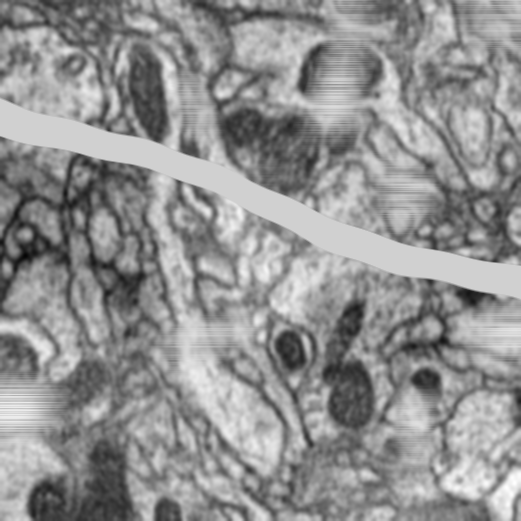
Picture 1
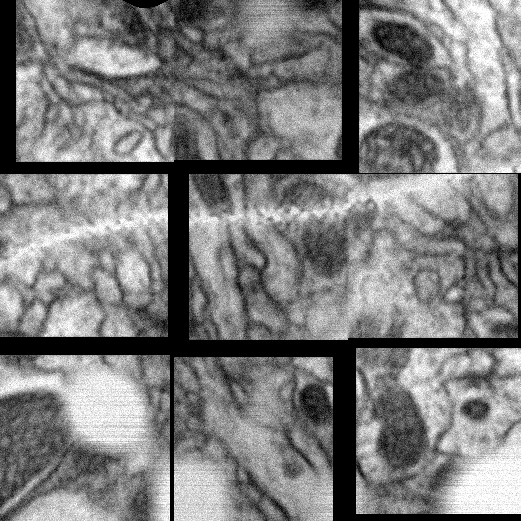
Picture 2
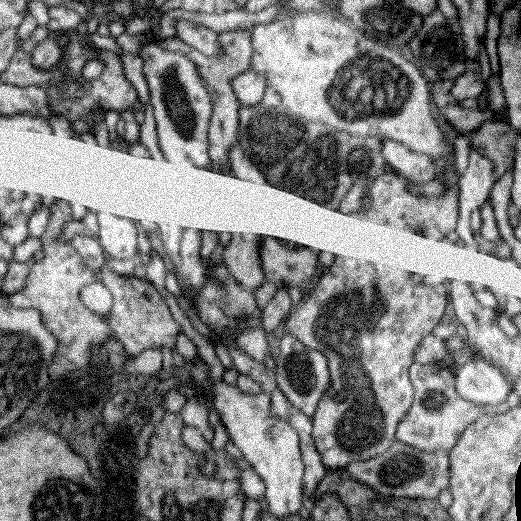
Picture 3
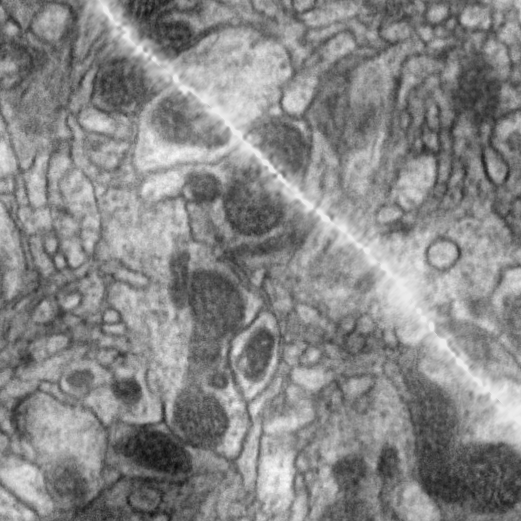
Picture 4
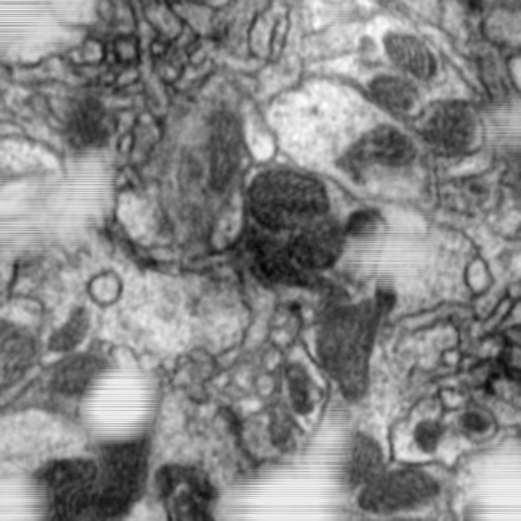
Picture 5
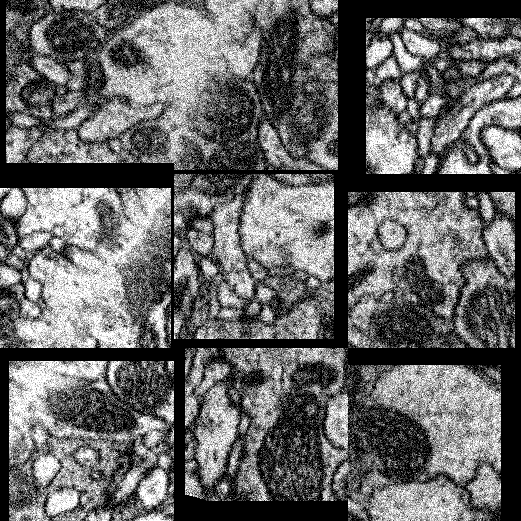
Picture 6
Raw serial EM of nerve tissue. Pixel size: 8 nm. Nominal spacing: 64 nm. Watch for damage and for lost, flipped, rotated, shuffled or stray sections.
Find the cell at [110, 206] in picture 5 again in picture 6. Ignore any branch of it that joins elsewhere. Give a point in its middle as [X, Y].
[427, 127]

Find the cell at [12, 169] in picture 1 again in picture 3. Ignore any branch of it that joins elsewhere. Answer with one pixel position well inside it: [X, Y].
[71, 97]

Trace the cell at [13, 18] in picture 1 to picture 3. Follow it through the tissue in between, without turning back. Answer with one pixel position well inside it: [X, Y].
[61, 18]

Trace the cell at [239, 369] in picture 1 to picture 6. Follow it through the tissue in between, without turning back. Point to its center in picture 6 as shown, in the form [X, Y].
[225, 218]

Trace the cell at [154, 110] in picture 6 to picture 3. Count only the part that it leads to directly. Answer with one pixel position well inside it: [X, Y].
[419, 167]

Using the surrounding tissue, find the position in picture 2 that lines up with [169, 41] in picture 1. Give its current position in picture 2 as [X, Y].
[206, 109]

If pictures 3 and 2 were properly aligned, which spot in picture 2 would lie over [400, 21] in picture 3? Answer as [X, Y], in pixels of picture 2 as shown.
[420, 87]

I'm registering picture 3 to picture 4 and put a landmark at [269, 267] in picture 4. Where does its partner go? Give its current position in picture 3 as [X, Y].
[284, 289]

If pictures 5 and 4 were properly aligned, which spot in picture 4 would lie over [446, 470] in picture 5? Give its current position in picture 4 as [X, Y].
[107, 429]

